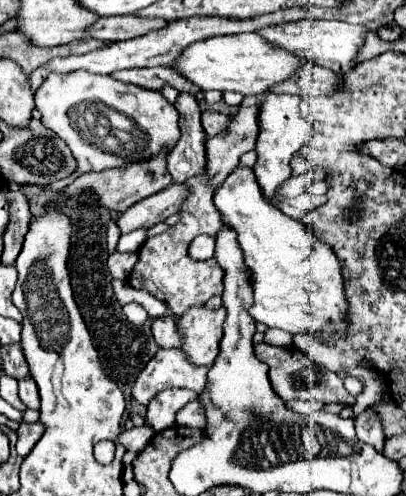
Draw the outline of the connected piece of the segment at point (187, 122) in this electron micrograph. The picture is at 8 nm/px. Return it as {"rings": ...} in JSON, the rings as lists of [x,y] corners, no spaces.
{"rings":[[[182,93],[174,107],[180,113],[180,131],[182,137],[178,139],[176,147],[168,153],[168,171],[174,181],[182,183],[190,177],[198,177],[204,173],[208,159],[206,159],[206,133],[200,121],[200,107],[192,95]]]}

